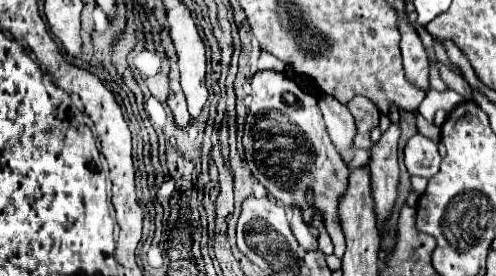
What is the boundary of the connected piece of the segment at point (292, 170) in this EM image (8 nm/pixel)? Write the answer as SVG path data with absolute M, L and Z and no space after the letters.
M257 71L251 79L251 87L253 101L243 127L245 159L251 173L275 199L283 201L283 205L299 205L305 221L313 215L313 209L305 203L305 189L313 187L315 209L323 213L325 227L333 239L333 253L341 259L345 251L345 237L337 219L337 201L347 187L349 171L325 131L317 97L303 93L293 79L279 71Z

